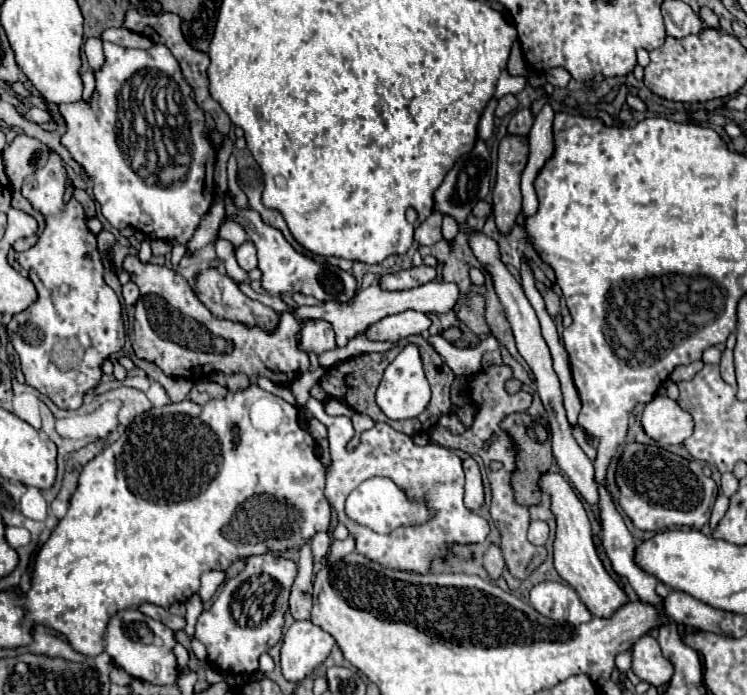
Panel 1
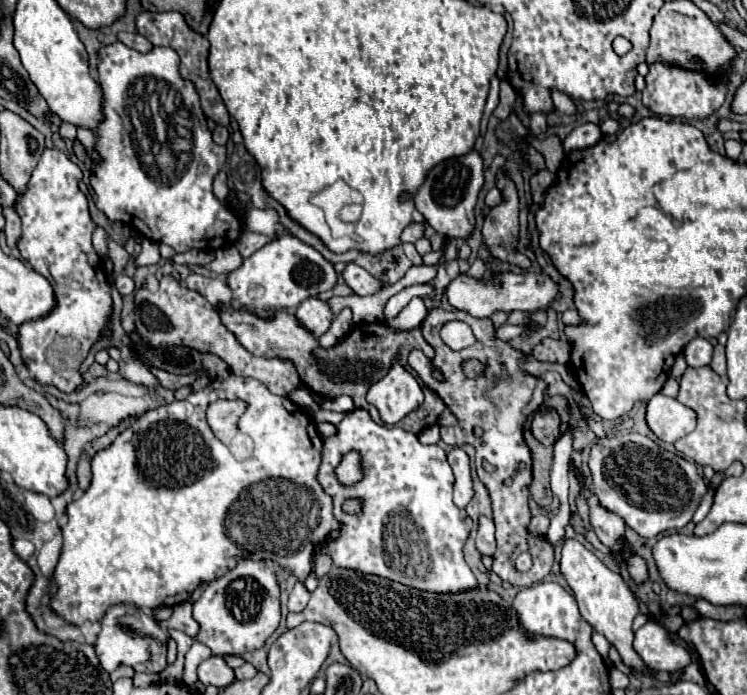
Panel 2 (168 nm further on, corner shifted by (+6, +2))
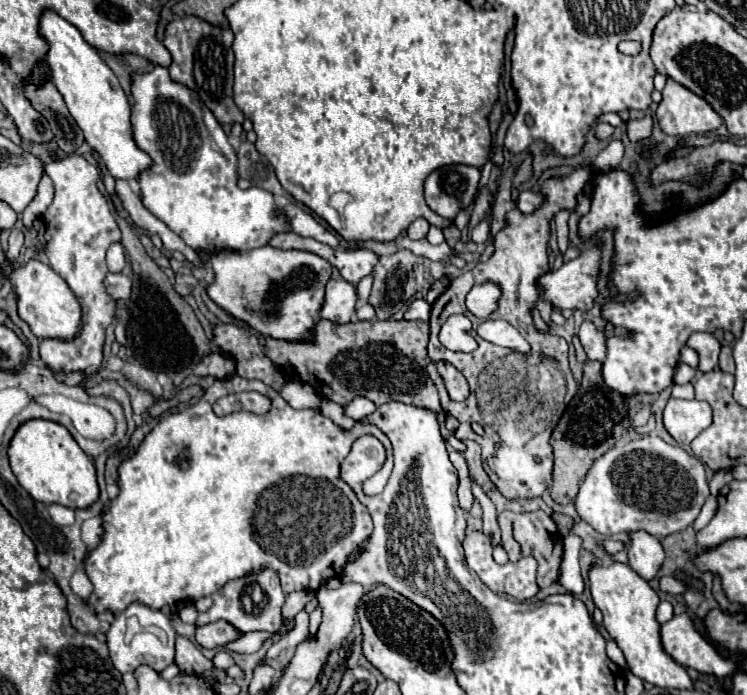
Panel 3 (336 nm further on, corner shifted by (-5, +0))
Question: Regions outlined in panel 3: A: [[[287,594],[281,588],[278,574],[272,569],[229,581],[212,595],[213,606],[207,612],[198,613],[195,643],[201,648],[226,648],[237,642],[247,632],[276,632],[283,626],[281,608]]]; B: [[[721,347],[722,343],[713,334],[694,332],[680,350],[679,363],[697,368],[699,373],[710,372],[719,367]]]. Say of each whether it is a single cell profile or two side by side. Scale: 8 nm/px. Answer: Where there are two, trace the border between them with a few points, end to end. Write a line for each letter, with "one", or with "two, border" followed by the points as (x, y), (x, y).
A: two, border (198, 626), (221, 618), (225, 619), (243, 634)
B: two, border (687, 345), (698, 355), (697, 367)

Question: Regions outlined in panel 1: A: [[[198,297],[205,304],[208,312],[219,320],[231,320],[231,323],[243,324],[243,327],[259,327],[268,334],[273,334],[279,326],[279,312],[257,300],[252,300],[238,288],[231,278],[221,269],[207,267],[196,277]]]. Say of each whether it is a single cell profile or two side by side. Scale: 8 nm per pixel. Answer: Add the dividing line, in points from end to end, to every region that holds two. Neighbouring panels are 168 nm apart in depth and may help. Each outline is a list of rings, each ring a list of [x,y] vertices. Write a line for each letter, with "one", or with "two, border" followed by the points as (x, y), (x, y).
A: one

